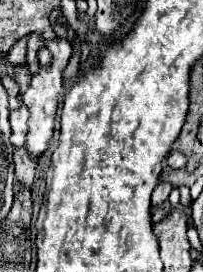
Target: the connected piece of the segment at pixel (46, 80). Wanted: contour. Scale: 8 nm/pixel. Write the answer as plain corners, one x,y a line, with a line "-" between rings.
53,38
45,40
45,46
51,50
51,64
45,68
39,68
39,72
33,76
27,92
23,94
23,102
29,108
29,132
27,132
27,148
35,158
39,158
45,148
49,138
53,136
53,122
55,114
59,108
59,94
63,92
63,70
69,62
71,56
71,42
67,38

